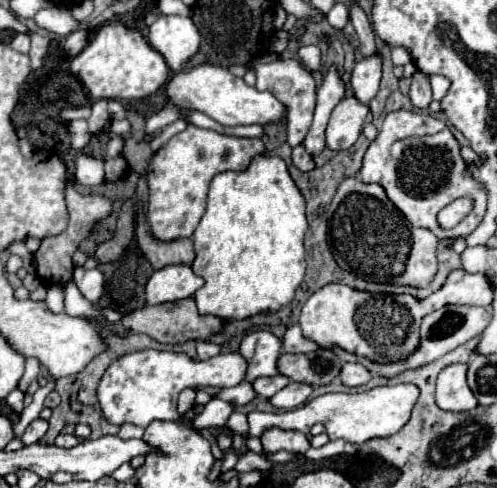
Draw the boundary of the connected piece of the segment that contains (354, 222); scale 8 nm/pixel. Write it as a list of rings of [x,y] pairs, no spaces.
[[[356,176],[344,178],[326,210],[326,218],[334,260],[354,276],[408,286],[428,286],[434,278],[438,238],[430,230],[412,226],[388,200],[380,184],[364,184]]]

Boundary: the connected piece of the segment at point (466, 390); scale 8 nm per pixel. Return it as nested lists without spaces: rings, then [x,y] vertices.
[[[466,364],[446,366],[436,382],[436,404],[442,410],[464,412],[478,406],[470,386],[466,384]]]

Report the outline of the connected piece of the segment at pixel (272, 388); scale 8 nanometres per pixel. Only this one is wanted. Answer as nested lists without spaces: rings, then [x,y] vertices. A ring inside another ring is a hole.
[[[276,374],[276,376],[272,376],[272,378],[256,378],[256,380],[252,382],[252,386],[254,386],[254,390],[258,392],[258,396],[270,398],[270,396],[274,396],[278,390],[282,390],[284,386],[288,386],[290,382],[292,382],[292,380],[290,380],[288,376]]]

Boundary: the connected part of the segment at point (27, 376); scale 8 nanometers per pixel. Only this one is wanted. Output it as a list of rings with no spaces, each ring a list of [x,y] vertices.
[[[26,358],[26,370],[24,370],[24,376],[22,376],[22,382],[18,384],[22,392],[26,392],[26,386],[38,376],[40,372],[40,362],[36,358]]]

